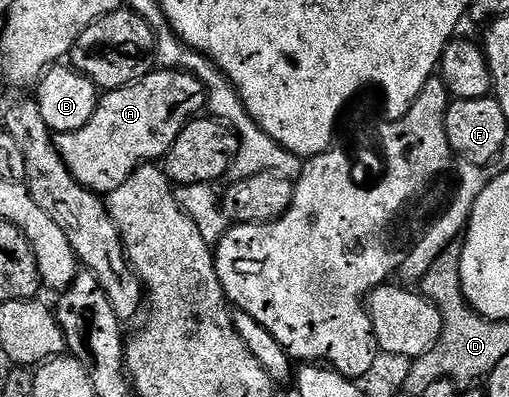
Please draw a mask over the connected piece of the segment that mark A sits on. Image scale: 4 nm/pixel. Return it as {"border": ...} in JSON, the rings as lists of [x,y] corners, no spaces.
{"border":[[[154,70],[134,84],[117,88],[114,92],[105,92],[97,101],[97,109],[95,114],[91,114],[91,122],[87,122],[83,130],[56,133],[53,145],[75,182],[95,193],[108,194],[119,190],[119,186],[123,186],[129,175],[142,164],[157,162],[166,156],[171,146],[175,146],[175,138],[179,138],[179,134],[183,134],[188,124],[198,119],[206,108],[205,87],[193,73]]]}

